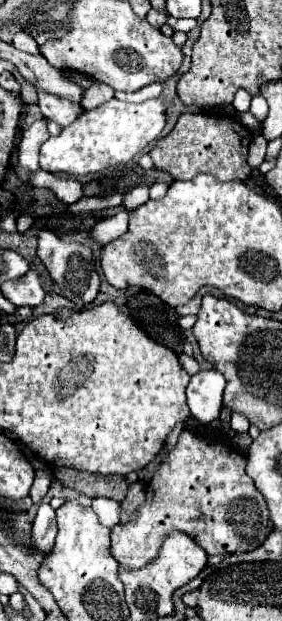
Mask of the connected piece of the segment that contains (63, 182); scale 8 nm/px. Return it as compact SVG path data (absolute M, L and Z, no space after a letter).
M39 170L31 176L31 182L35 188L53 190L63 204L73 204L83 197L81 182L73 176L59 176L59 174L49 174L45 170Z

